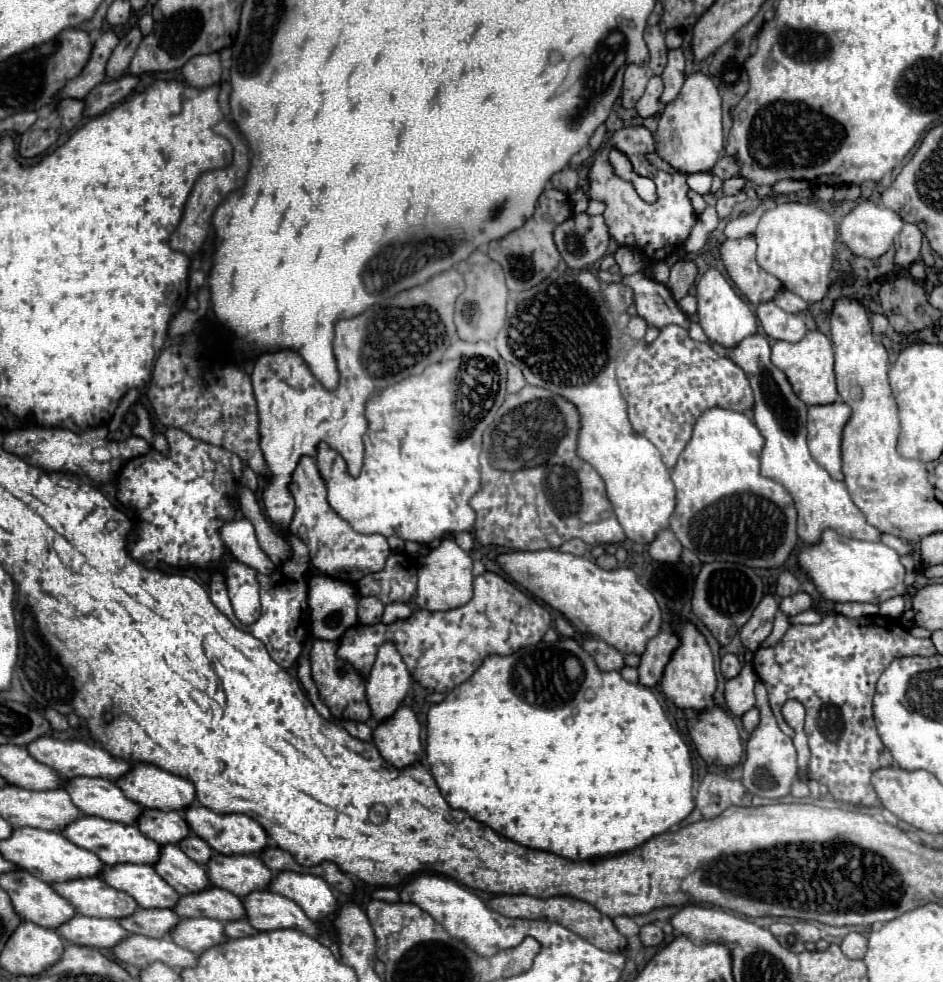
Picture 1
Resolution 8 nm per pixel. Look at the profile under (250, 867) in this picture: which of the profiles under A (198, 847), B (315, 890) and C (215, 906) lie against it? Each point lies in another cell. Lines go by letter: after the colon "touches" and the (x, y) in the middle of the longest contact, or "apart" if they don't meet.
A: touches (209, 858)
B: touches (269, 882)
C: touches (228, 891)

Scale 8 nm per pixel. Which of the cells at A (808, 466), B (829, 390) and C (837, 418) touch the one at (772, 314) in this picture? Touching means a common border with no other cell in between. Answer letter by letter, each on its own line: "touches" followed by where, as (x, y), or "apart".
A: touches (766, 335)
B: touches (790, 341)
C: apart

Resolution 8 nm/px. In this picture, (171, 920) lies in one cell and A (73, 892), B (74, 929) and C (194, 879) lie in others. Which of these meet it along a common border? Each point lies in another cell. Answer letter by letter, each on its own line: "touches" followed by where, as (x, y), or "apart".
A: touches (128, 915)
B: touches (123, 928)
C: apart

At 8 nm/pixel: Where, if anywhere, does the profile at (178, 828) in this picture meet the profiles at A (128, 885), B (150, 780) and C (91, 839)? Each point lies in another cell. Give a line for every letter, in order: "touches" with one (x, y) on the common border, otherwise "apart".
A: apart
B: touches (165, 811)
C: touches (149, 837)

